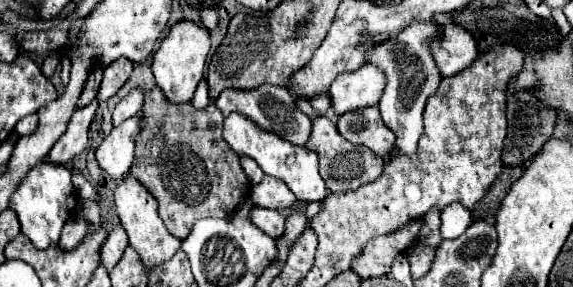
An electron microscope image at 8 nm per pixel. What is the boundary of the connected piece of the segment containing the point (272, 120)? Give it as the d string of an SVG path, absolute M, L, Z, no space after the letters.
M260 85L256 89L224 89L218 99L214 101L214 105L224 113L224 117L228 117L232 111L240 111L244 115L248 115L252 121L256 121L260 127L264 127L266 131L272 131L292 143L306 143L308 135L312 131L312 121L308 115L304 115L288 89L284 87L276 87L276 85Z

